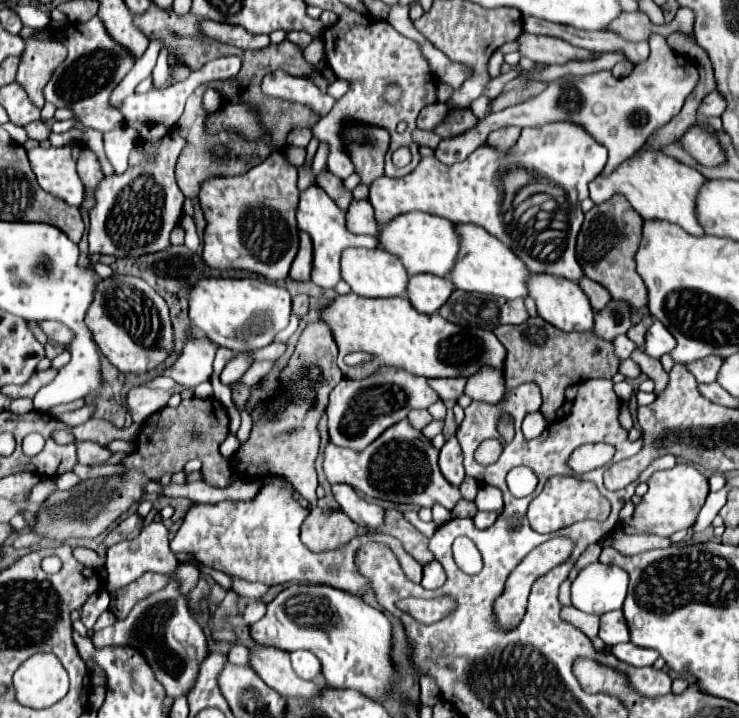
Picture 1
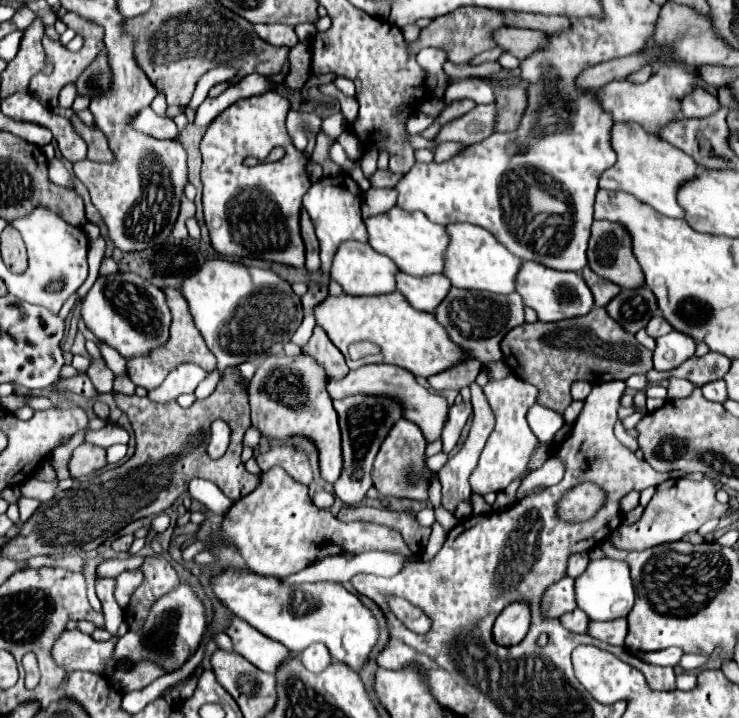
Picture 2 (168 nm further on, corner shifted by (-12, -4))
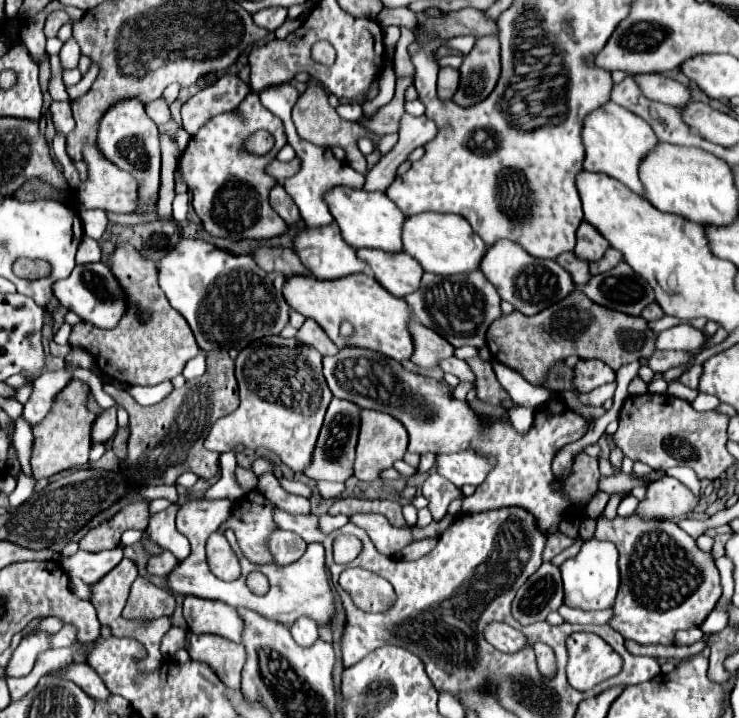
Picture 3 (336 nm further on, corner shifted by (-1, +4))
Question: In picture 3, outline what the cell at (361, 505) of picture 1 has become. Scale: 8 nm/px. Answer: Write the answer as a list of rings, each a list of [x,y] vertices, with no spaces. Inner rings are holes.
[[[333,397],[321,433],[317,437],[317,447],[313,449],[313,463],[303,471],[311,479],[321,481],[347,481],[353,475],[353,459],[355,459],[355,445],[357,445],[357,431],[359,431],[359,407]]]

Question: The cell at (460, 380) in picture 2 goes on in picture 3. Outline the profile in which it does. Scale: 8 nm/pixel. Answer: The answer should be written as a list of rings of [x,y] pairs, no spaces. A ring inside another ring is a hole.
[[[415,319],[409,321],[409,331],[413,335],[413,355],[411,361],[419,367],[435,367],[439,359],[453,355],[453,345],[449,345],[441,335],[429,331],[429,327],[421,327]]]

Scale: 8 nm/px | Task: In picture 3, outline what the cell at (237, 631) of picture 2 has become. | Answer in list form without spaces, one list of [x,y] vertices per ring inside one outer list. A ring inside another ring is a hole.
[[[187,595],[183,601],[183,617],[193,633],[213,633],[241,643],[243,621],[237,611],[221,601],[209,601]]]

